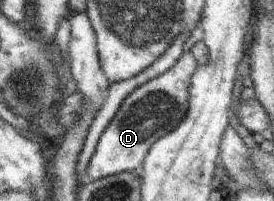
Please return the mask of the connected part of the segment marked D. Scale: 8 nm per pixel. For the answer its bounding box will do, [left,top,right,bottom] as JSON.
[88,51,197,180]

